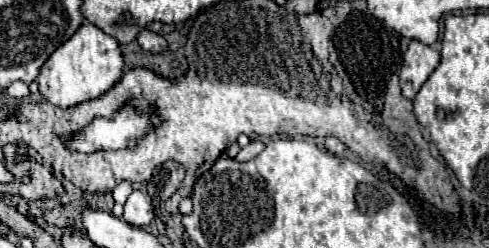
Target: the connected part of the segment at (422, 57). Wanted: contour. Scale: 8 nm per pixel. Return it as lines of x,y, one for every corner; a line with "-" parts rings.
418,40
410,42
408,50
402,56
402,68
400,68
400,84
402,84
402,94
406,98
414,98
420,86
434,72
434,68
440,62
440,50
439,42
431,46
422,44

